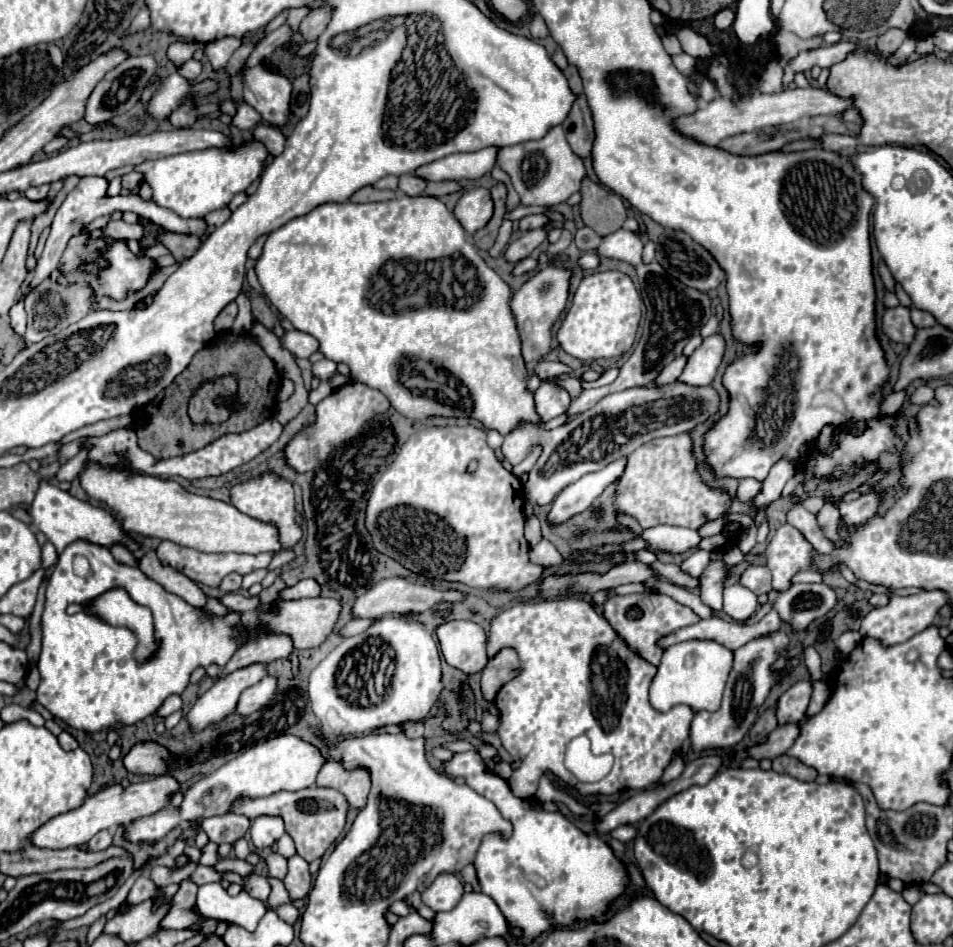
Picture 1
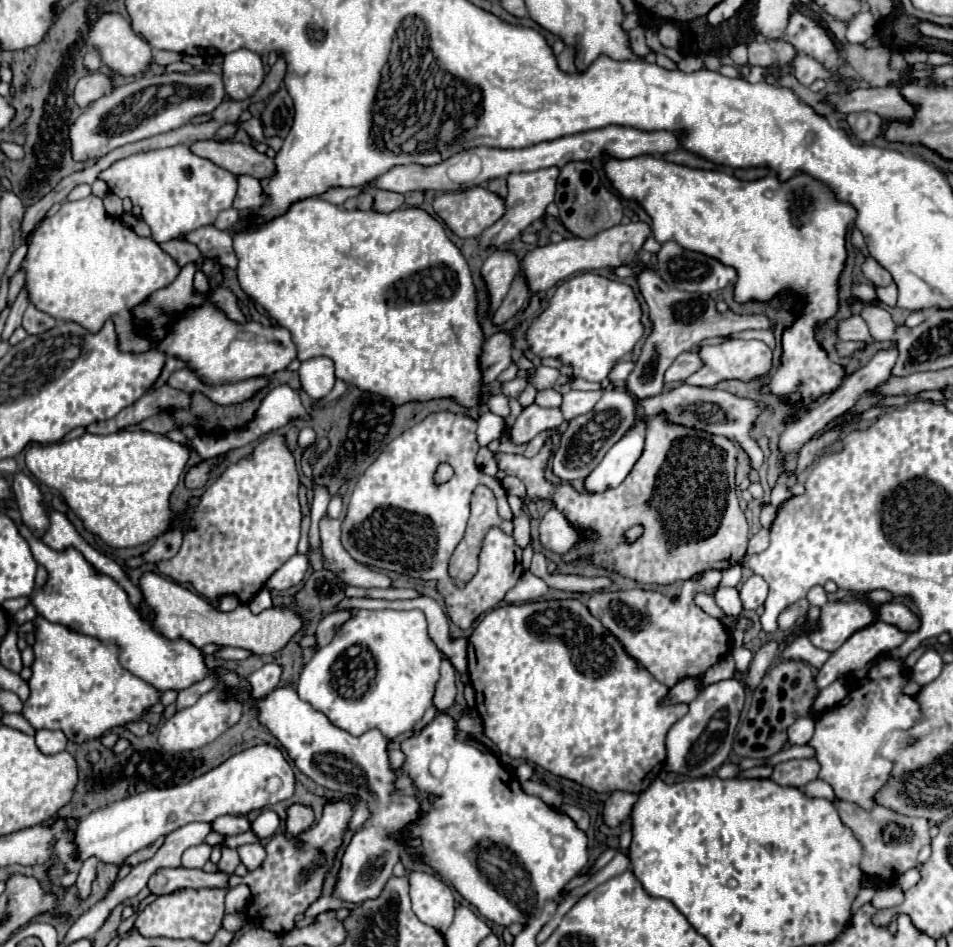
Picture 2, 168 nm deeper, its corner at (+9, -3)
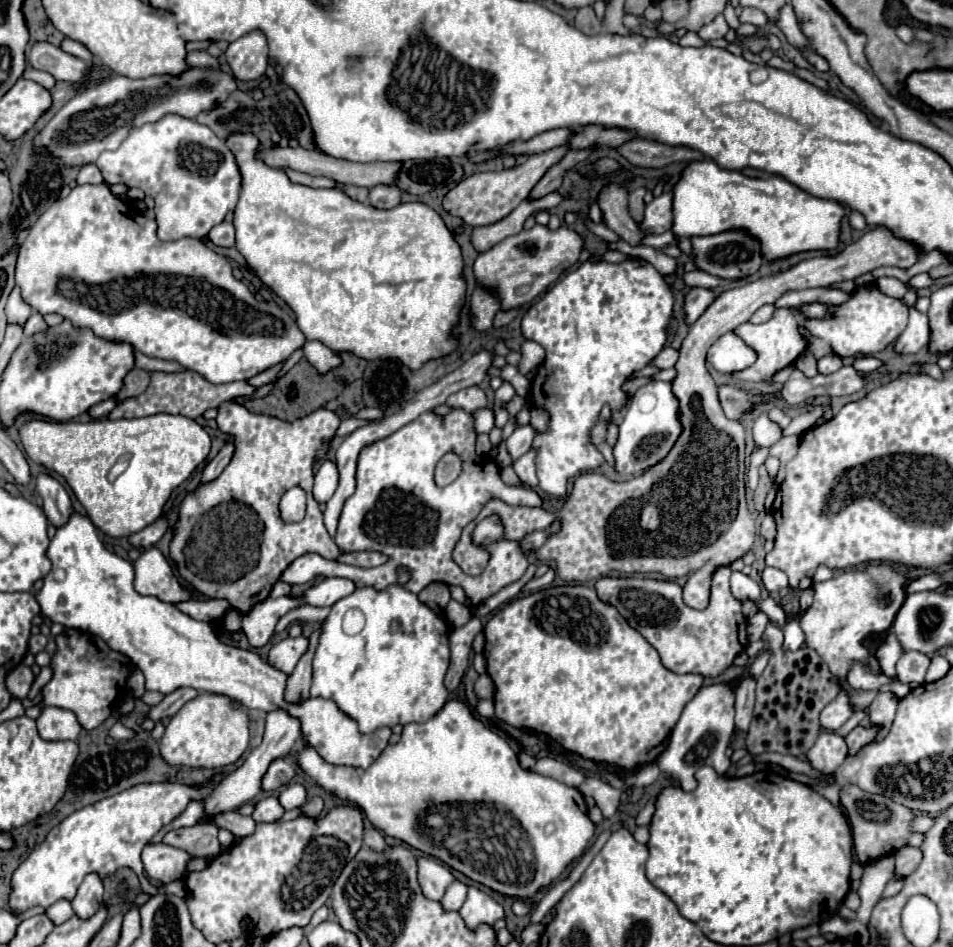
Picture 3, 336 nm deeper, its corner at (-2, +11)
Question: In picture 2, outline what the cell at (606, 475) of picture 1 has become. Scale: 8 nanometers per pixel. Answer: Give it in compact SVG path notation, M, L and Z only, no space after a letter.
M642 423L636 425L606 453L602 463L584 481L584 489L588 493L618 487L622 479L626 479L626 475L630 473L630 467L636 463L638 455L642 453L644 429L646 427Z

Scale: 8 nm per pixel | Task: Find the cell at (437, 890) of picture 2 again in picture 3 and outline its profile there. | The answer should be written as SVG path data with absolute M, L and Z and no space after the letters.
M427 855L417 859L417 875L419 875L419 885L423 895L431 901L441 901L445 889L455 881L447 865Z

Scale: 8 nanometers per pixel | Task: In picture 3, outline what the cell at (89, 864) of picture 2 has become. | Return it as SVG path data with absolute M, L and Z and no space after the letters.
M91 873L81 883L81 889L77 891L77 897L71 901L73 911L79 919L89 919L97 913L97 909L103 905L103 883L101 879Z

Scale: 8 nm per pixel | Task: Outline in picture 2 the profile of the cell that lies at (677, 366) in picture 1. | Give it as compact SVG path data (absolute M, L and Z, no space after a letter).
M684 351L684 353L678 355L678 357L674 359L674 363L666 369L664 379L666 379L666 383L680 383L680 381L684 381L686 377L690 377L694 371L698 371L700 365L702 365L702 363L700 363L700 359L698 359L696 353Z

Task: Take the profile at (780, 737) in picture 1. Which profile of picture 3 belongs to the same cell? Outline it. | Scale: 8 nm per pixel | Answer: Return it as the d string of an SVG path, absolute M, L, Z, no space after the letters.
M841 689L839 695L837 695L837 699L823 709L823 713L821 713L821 725L827 731L837 731L853 713L855 713L855 707L851 705L847 689Z

